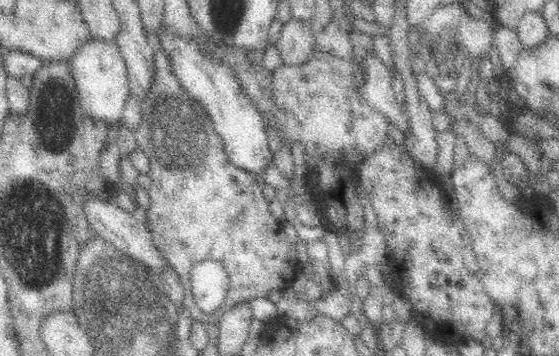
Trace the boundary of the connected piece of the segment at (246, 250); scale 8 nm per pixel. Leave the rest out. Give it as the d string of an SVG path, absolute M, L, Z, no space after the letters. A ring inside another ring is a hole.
M164 48L153 51L153 80L145 98L141 98L141 120L133 130L137 149L150 158L151 188L148 191L151 208L147 210L147 219L154 244L164 254L173 270L180 278L185 291L184 304L194 321L209 326L217 324L220 318L239 303L246 303L256 297L268 298L273 290L284 290L299 283L300 263L296 258L296 249L287 240L281 223L273 216L265 199L261 181L238 170L228 160L225 142L218 132L213 132L211 124L205 132L205 110L202 104L190 98L180 80L173 72L172 60ZM213 259L220 262L228 272L230 288L224 303L214 313L205 314L189 294L189 274L195 263Z

